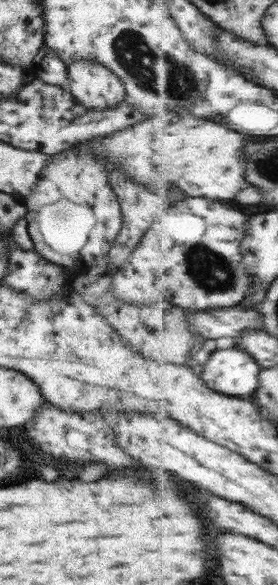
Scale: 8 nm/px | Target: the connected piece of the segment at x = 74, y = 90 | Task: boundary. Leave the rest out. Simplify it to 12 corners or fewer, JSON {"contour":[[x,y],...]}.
{"contour":[[96,61],[66,66],[67,90],[103,111],[125,100],[121,80]]}

